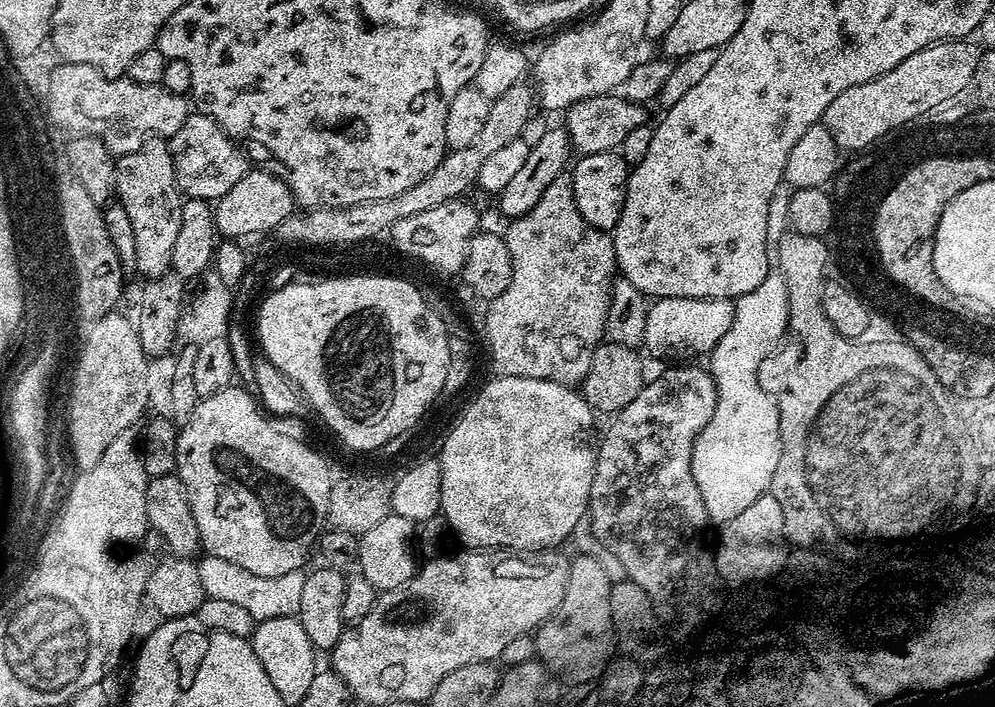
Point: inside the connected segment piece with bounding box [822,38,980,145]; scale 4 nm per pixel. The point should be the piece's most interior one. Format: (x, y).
(860, 114)

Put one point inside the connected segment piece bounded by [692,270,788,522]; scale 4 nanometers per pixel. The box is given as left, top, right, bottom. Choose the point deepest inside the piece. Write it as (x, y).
(733, 455)

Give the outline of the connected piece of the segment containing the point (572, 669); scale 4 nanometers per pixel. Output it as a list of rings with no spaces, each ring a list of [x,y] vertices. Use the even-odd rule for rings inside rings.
[[[576,556],[569,564],[567,561],[564,593],[560,596],[560,603],[555,612],[534,632],[536,656],[545,669],[553,673],[556,671],[569,682],[592,682],[605,671],[612,640],[614,644],[614,629],[610,618],[611,589],[607,570],[594,557]]]

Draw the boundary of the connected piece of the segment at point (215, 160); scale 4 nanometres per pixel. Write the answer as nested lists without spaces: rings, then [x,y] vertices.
[[[193,111],[189,114],[186,122],[182,122],[182,128],[170,137],[170,147],[176,184],[185,197],[215,202],[250,170],[250,164],[240,149],[243,147],[227,136],[222,126],[218,126],[218,122],[205,112]]]

